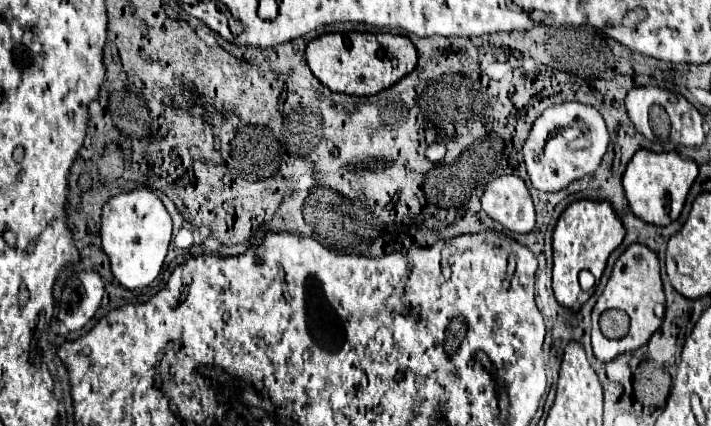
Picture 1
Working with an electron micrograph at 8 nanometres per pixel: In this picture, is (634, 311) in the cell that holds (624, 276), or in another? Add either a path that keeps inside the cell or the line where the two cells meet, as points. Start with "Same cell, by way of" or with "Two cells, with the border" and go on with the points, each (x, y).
Same cell, by way of (619, 290)

